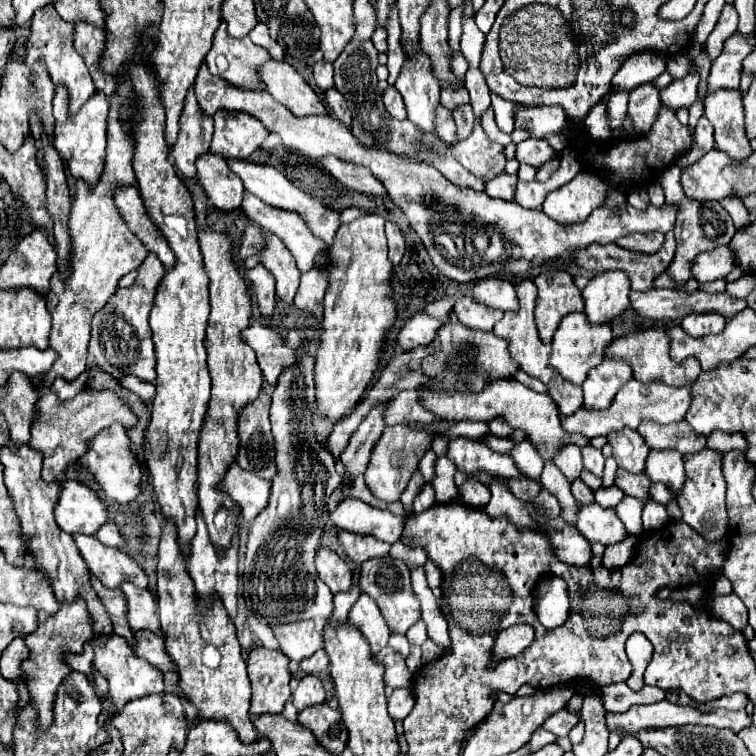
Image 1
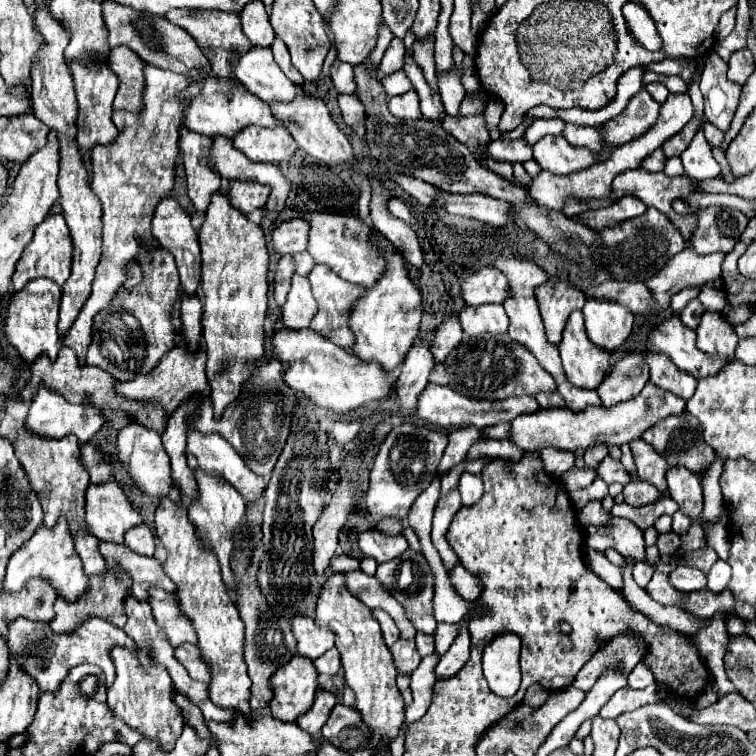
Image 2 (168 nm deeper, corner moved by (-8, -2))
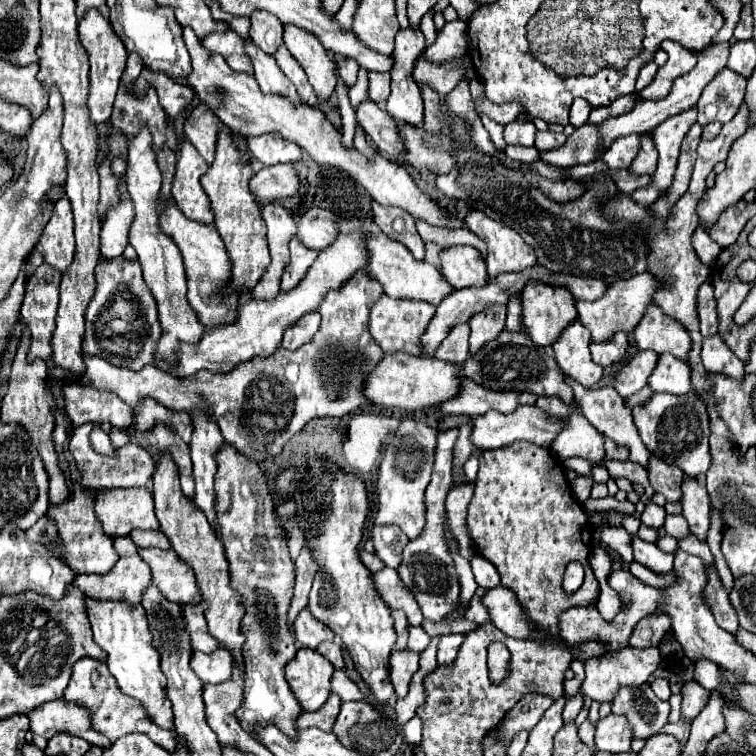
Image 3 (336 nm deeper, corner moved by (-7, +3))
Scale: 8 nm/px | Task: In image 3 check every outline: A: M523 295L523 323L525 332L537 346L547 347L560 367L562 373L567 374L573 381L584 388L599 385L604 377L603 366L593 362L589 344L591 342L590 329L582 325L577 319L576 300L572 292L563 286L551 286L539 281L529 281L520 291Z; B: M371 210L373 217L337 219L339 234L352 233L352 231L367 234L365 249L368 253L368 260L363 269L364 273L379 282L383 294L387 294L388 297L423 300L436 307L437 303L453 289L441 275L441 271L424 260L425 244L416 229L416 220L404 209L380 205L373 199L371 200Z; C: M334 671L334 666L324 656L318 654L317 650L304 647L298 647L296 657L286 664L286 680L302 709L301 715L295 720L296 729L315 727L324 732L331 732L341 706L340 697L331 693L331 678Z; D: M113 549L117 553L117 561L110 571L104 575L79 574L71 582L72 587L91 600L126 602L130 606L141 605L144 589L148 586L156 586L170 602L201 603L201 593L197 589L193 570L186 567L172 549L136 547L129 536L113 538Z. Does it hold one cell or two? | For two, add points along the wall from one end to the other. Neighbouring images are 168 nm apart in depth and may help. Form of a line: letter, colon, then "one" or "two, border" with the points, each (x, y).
A: two, border (576, 319), (557, 337), (550, 348)
B: two, border (373, 217), (373, 221), (382, 231), (399, 241), (417, 259), (423, 260)
C: two, border (330, 692), (325, 702), (318, 709), (302, 713)
D: two, border (137, 547), (137, 554), (150, 571), (151, 585)

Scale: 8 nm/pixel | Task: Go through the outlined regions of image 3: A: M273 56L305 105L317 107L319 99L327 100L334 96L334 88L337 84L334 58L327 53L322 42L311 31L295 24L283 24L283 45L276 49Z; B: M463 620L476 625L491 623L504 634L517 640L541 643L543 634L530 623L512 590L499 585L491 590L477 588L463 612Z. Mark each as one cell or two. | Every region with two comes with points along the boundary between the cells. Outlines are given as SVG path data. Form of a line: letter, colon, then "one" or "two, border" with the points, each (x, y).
A: two, border (283, 45), (301, 67), (307, 82), (319, 98)
B: two, border (487, 590), (480, 601), (491, 622)

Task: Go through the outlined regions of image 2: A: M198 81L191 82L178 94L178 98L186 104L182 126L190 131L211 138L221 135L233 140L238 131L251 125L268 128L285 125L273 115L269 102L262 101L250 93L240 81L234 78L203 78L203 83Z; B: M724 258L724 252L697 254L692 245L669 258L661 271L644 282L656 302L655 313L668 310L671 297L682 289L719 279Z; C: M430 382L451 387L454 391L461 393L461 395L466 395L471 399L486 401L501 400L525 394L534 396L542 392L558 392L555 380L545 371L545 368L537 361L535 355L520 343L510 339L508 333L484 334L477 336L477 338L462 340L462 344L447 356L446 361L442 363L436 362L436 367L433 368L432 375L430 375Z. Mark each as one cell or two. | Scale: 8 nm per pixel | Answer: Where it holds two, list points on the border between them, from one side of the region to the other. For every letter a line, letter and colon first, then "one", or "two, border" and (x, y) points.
A: one
B: one
C: one

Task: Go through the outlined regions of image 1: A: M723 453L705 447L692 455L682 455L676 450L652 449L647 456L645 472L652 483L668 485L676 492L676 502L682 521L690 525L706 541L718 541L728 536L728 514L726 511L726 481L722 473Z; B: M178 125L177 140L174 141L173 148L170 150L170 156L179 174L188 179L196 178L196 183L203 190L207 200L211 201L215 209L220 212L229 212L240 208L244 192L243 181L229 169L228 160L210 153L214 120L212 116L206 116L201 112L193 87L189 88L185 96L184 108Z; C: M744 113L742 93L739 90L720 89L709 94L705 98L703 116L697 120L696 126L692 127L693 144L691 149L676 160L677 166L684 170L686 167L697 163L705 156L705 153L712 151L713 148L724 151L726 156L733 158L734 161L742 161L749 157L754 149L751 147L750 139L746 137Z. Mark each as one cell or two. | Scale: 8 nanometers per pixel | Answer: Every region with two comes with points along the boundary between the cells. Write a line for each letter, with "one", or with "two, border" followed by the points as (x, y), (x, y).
A: two, border (683, 456), (682, 463), (685, 477), (677, 495)
B: two, border (209, 152), (201, 154), (195, 160), (196, 177)
C: two, border (704, 114), (713, 128), (714, 147)

